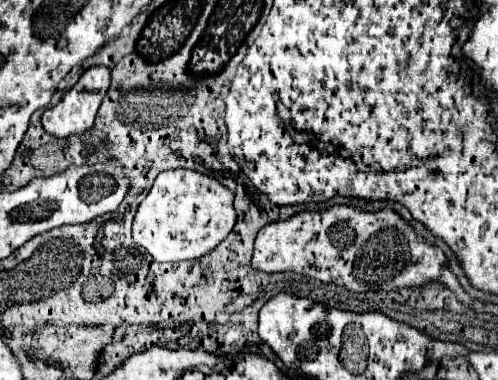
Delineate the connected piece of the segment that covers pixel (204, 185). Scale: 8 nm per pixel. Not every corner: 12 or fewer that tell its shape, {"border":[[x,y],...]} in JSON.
{"border":[[164,171],[132,237],[154,261],[212,251],[236,223],[234,193]]}

